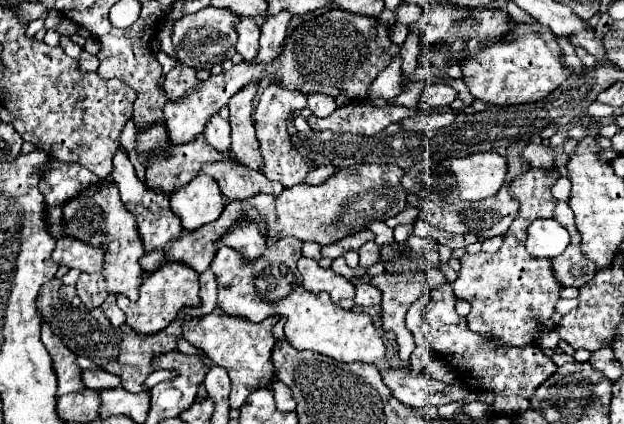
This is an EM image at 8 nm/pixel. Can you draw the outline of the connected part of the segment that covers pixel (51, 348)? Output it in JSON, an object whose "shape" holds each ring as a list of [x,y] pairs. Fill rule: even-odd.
{"shape":[[[47,321],[42,323],[41,326],[41,341],[51,359],[53,359],[53,367],[59,375],[59,389],[57,395],[65,395],[65,393],[73,393],[73,391],[81,391],[83,379],[81,379],[81,367],[77,365],[77,355],[65,347],[61,343],[61,339],[57,339],[57,335],[53,333]]]}

